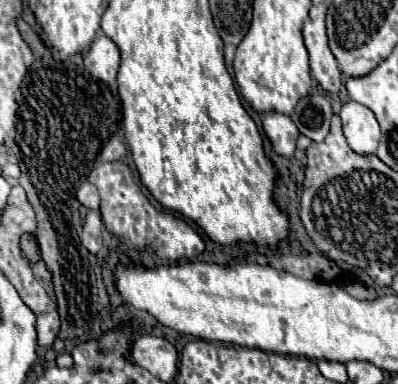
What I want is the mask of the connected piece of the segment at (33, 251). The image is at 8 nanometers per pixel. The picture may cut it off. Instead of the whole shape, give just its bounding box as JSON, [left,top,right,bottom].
[19,234,39,264]

